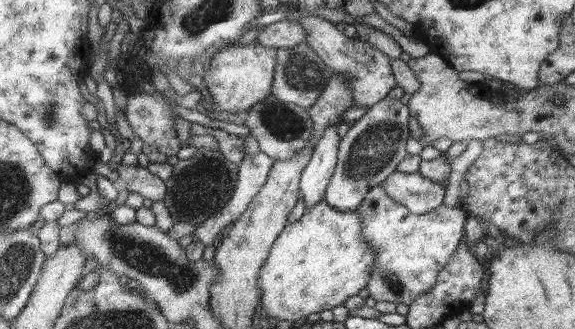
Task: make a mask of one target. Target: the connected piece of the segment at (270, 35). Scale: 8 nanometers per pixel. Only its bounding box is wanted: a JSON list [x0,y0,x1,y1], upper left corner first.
[254,20,306,49]

